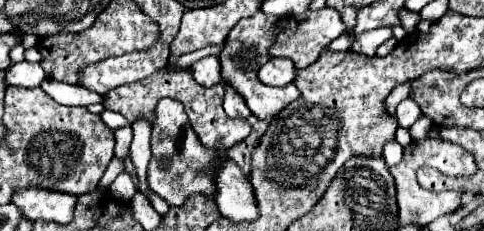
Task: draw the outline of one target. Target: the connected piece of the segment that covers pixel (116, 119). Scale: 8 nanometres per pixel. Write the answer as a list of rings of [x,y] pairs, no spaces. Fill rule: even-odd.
[[[103,111],[101,113],[101,119],[107,123],[107,127],[111,127],[113,131],[115,129],[119,129],[119,127],[129,127],[129,121],[121,115],[121,113],[117,113],[117,111]]]

